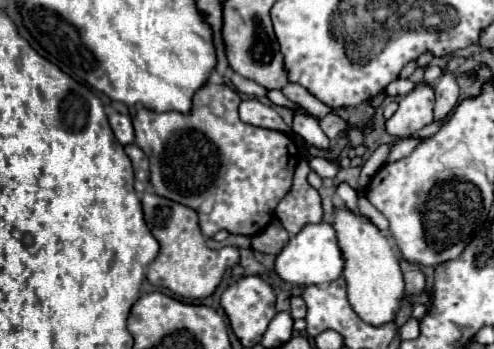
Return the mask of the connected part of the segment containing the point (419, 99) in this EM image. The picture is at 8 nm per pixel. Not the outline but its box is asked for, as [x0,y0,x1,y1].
[385,84,433,138]

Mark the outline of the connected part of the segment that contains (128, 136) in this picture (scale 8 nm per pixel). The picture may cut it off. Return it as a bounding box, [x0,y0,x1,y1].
[109,114,135,144]

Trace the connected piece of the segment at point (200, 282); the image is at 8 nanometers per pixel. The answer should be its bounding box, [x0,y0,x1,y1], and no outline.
[141,192,239,298]

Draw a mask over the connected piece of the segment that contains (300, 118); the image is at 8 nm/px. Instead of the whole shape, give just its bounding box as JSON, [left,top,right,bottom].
[293,112,329,150]

